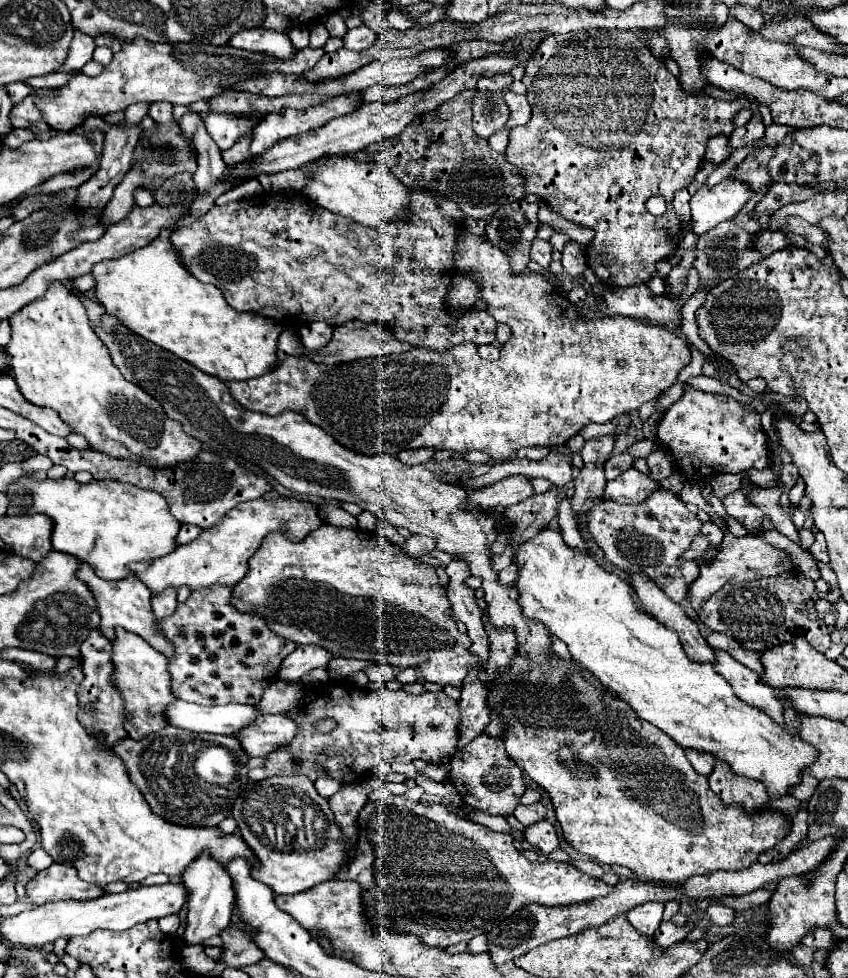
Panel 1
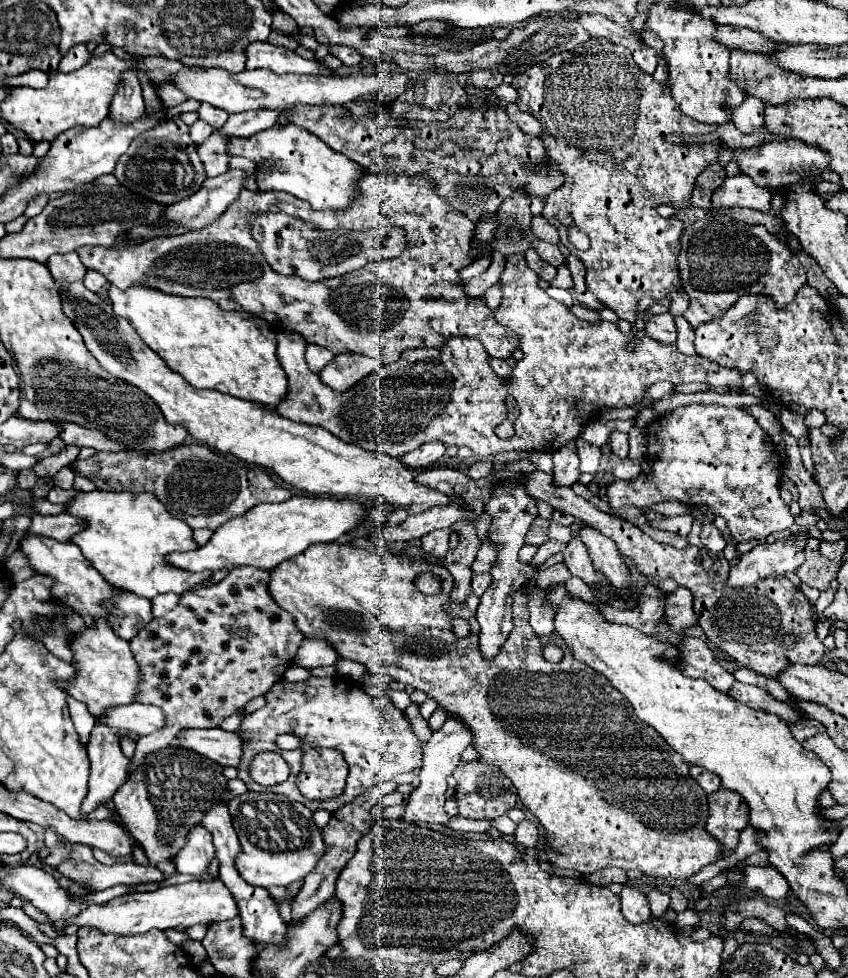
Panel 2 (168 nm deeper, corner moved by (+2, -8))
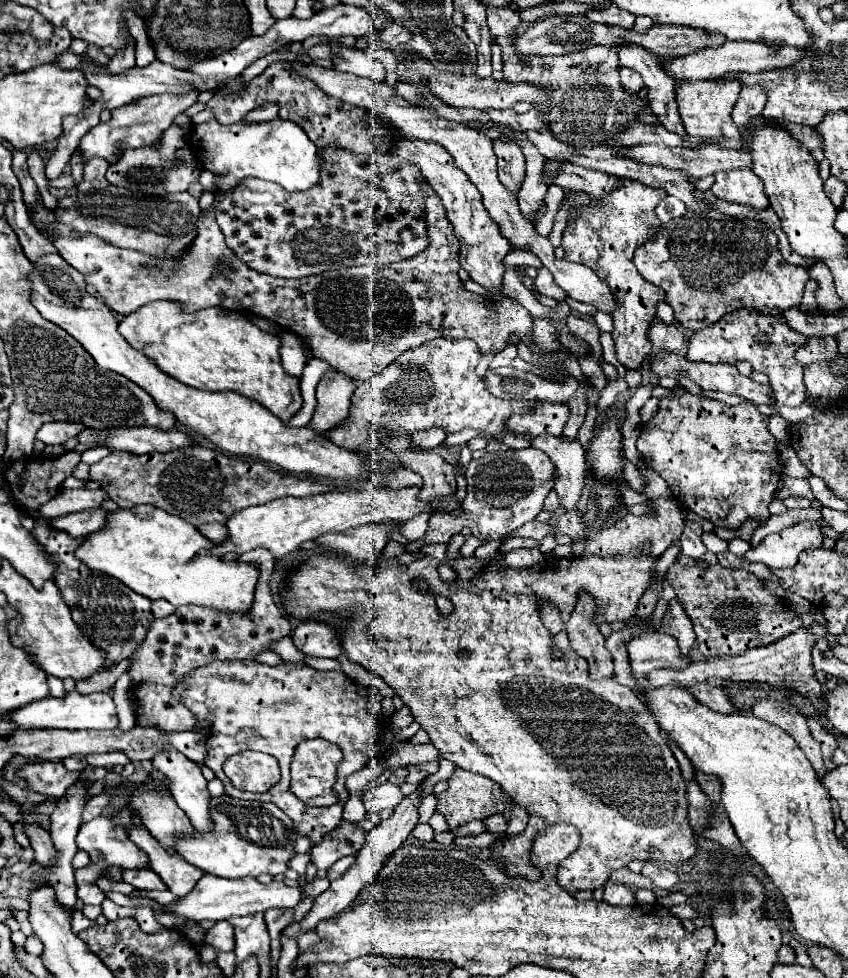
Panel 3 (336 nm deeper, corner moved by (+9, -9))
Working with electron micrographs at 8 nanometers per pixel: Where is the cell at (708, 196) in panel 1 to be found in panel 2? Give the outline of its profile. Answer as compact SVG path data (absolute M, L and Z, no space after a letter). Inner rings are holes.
M733 175L725 179L725 191L721 187L713 193L715 207L749 207L757 211L771 211L771 189L759 187L747 175Z

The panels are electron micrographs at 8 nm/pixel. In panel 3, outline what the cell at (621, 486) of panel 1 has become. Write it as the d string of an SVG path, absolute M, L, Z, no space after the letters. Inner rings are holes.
M684 394L676 400L664 396L658 412L642 424L642 434L636 448L644 456L646 466L656 470L668 482L670 492L680 506L710 520L714 526L740 530L750 518L758 524L764 524L770 518L768 506L774 500L782 468L778 462L776 440L768 430L768 416L760 414L754 404L746 402L740 406L726 406L718 400L708 400L694 394Z

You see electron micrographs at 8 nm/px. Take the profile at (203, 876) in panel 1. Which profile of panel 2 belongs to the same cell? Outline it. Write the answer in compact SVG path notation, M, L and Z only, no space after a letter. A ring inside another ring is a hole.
M193 825L187 833L187 841L175 857L175 865L179 873L191 873L201 877L203 881L211 879L207 875L207 865L215 857L215 847L209 831L201 825Z

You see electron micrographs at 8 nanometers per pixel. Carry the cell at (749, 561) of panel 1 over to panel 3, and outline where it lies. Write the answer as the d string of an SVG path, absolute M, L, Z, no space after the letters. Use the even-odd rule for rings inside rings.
M800 522L782 532L766 536L758 546L750 548L744 554L746 562L762 562L772 570L792 568L798 560L798 554L806 548L822 546L820 522Z

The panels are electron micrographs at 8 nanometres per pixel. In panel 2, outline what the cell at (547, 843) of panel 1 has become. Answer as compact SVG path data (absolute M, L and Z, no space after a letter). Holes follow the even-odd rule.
M521 821L515 829L515 839L517 843L521 843L523 847L535 847L537 839L539 839L539 831L537 831L537 823L535 821Z

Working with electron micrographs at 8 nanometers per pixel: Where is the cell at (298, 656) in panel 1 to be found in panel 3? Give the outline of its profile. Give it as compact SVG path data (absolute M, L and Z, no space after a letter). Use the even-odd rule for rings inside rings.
M316 620L300 622L292 634L292 640L294 646L306 656L338 658L342 654L338 632L324 622L316 622Z

